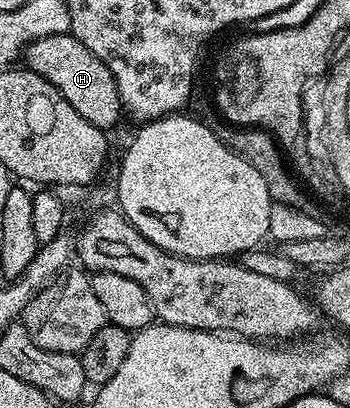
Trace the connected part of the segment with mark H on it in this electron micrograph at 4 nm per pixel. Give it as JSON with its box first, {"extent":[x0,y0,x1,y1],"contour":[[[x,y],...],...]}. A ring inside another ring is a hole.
{"extent":[23,34,123,130],"contour":[[[55,34],[47,38],[39,38],[31,42],[23,53],[24,67],[30,68],[35,74],[47,78],[87,122],[91,122],[96,128],[110,130],[117,124],[117,119],[123,116],[121,95],[117,89],[115,78],[111,70],[83,42],[79,42],[72,34]]]}

